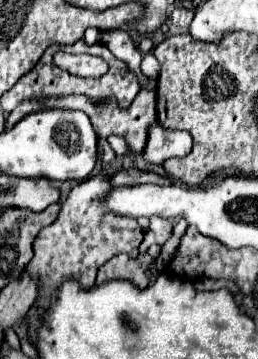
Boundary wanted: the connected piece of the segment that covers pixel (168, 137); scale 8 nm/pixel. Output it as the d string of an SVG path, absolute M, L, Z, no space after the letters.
M155 124L149 130L149 140L143 150L143 158L151 164L163 164L167 158L187 156L191 152L191 134L163 130L161 124Z

